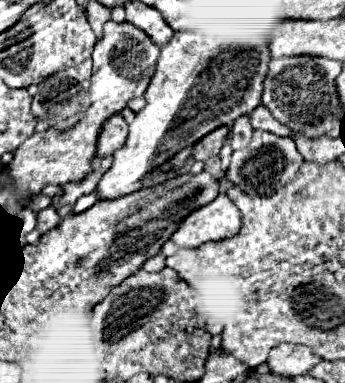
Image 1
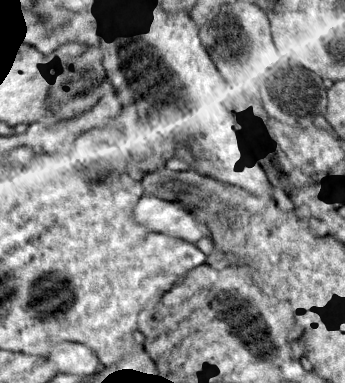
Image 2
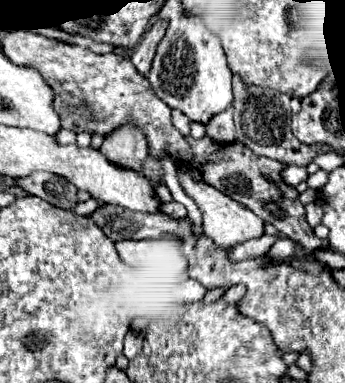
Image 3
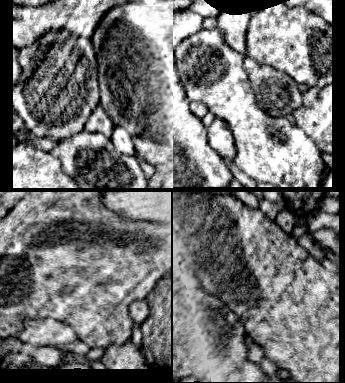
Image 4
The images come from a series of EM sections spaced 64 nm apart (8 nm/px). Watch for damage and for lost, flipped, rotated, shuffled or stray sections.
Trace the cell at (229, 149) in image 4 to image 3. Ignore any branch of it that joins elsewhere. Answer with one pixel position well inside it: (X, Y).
(221, 131)

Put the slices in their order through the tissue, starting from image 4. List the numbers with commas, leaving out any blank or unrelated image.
4, 1, 2, 3

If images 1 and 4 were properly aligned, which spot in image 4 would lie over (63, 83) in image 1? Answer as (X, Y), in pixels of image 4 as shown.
(272, 79)

